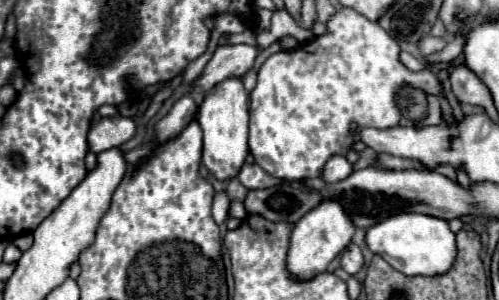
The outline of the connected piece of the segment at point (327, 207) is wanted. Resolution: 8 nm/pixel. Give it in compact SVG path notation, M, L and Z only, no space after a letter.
M319 203L315 211L309 211L293 227L289 255L287 255L289 273L299 279L311 279L323 273L327 265L333 261L333 257L351 243L353 233L355 233L355 225L351 223L351 219L347 219L347 211L343 211L339 203Z

